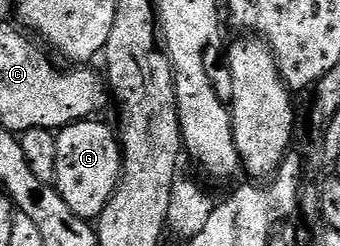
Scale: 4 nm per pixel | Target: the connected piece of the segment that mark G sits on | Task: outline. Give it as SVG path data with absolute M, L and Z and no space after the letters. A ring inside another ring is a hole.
M104 120L72 122L56 134L55 188L75 216L87 220L99 218L106 204L110 204L116 185L120 183L120 174L124 171L124 153L120 150L117 131L100 121Z

